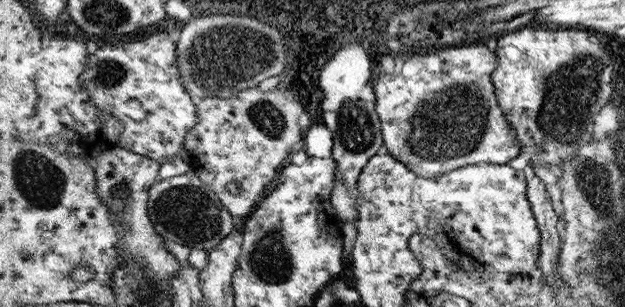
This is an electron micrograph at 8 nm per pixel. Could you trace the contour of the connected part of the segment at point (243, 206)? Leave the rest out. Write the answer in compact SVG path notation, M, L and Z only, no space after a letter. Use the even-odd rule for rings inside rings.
M256 86L254 88L250 88L234 97L224 98L224 97L208 97L204 100L198 102L198 115L199 120L197 123L197 127L193 129L192 132L186 136L186 143L188 153L184 159L193 167L193 170L199 174L199 176L208 184L214 188L214 191L221 197L223 204L230 209L232 213L234 213L234 217L238 220L241 217L249 217L249 215L254 211L256 205L260 203L260 201L264 200L268 195L266 191L272 187L272 183L274 183L274 179L278 177L278 171L276 169L280 169L284 163L286 163L286 157L288 157L288 153L292 153L292 151L288 151L288 149L292 149L290 145L286 145L286 143L290 143L294 137L298 137L300 139L300 127L296 125L298 123L298 117L302 115L302 105L298 105L294 99L290 101L290 103L286 103L282 109L280 109L280 123L278 123L278 109L266 109L264 107L264 95L260 93L260 91L256 91Z

